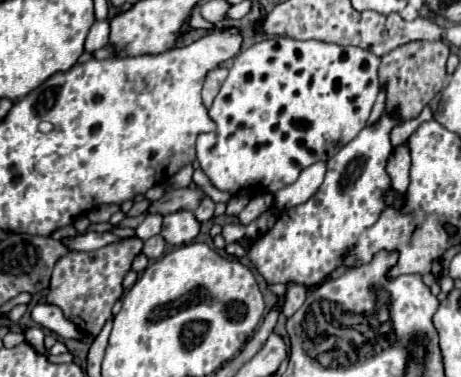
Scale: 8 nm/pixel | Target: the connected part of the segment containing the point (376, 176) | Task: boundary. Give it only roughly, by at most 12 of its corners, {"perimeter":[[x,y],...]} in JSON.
{"perimeter":[[384,112],[308,202],[250,246],[268,286],[314,286],[386,208]]}

